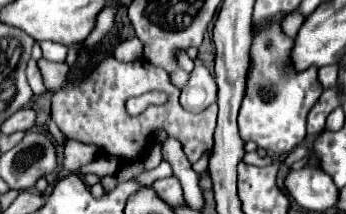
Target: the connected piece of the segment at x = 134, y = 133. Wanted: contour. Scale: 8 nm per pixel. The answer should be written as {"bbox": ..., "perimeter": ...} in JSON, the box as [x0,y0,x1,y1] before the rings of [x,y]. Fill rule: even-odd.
{"bbox":[37,58,218,164],"perimeter":[[[41,58],[37,64],[43,72],[45,86],[53,94],[51,118],[65,134],[65,138],[97,146],[99,154],[115,156],[125,164],[131,164],[145,156],[145,144],[153,142],[153,130],[163,128],[167,130],[169,136],[182,143],[191,164],[197,162],[204,153],[211,155],[217,124],[213,114],[218,113],[217,103],[214,102],[201,114],[187,112],[179,104],[179,88],[169,80],[169,74],[163,68],[157,68],[147,60],[125,64],[115,58],[105,58],[87,76],[73,78],[69,80],[69,84],[65,84],[69,76],[67,64],[51,62],[45,58]],[[147,90],[163,90],[169,96],[169,102],[163,106],[149,106],[139,116],[129,116],[129,112],[125,110],[125,102],[133,96],[139,96],[139,92],[147,92]],[[185,116],[188,117],[185,119]]]}

